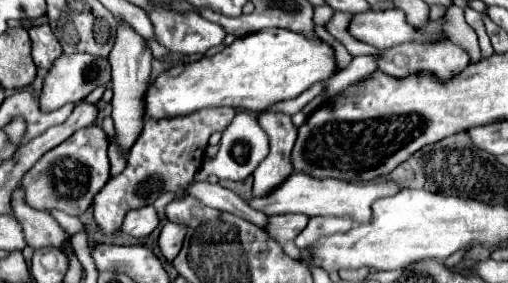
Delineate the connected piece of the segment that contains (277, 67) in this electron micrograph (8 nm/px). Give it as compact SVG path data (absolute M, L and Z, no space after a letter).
M267 28L237 38L211 58L179 64L149 86L145 94L147 118L175 118L211 106L233 106L261 112L267 106L297 98L315 82L325 82L337 72L335 50L321 38L307 38L287 28Z

